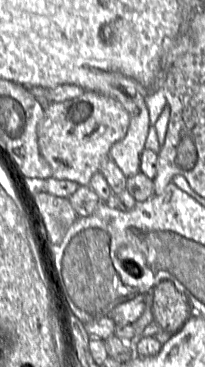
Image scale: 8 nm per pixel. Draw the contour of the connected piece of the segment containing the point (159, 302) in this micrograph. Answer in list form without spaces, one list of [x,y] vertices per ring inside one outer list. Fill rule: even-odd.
[[[163,280],[152,290],[152,299],[153,321],[169,333],[179,332],[187,316],[184,293],[172,281]]]

